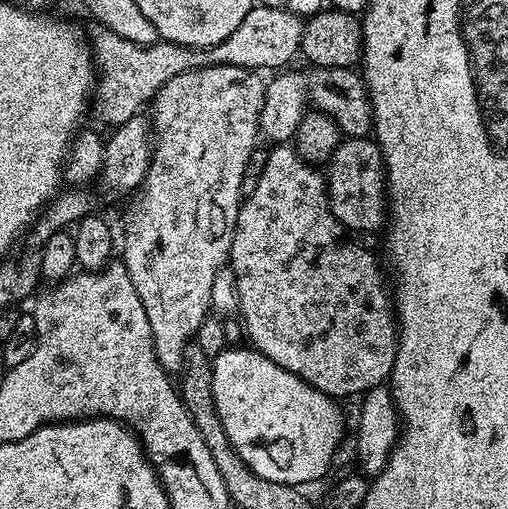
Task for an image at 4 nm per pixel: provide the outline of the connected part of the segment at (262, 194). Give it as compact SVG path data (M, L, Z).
M276 143L271 146L268 158L260 169L260 178L252 189L252 194L243 198L236 230L232 236L232 255L230 258L230 270L236 276L236 297L240 300L240 313L244 316L243 324L246 326L246 337L249 337L251 344L266 359L278 363L286 371L290 371L298 379L302 379L312 389L319 393L325 393L327 397L341 399L340 397L352 397L363 395L370 389L381 388L391 378L394 359L396 358L396 342L398 340L398 326L394 316L394 301L390 296L390 289L384 286L386 273L376 262L376 257L368 249L355 245L351 241L340 220L330 211L328 202L328 186L326 177L317 166L308 164L295 148L288 143Z

